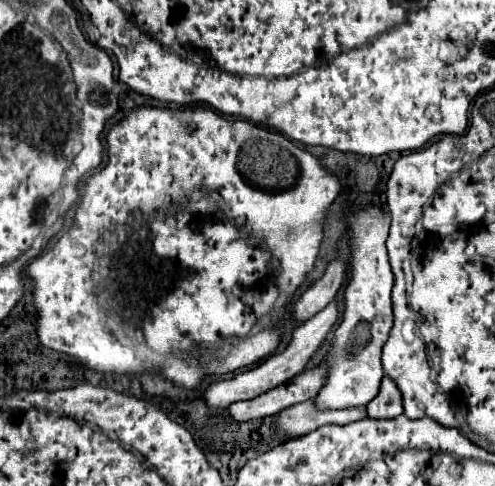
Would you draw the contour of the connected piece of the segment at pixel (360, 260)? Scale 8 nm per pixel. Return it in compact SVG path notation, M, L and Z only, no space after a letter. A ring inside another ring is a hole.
M374 207L348 219L352 245L352 277L344 291L346 307L342 323L338 325L332 349L326 355L326 361L330 365L328 383L322 387L320 397L314 401L316 407L320 409L364 407L376 397L380 379L384 377L380 355L392 329L390 289L394 283L394 275L384 245L388 237L388 221L390 217Z

